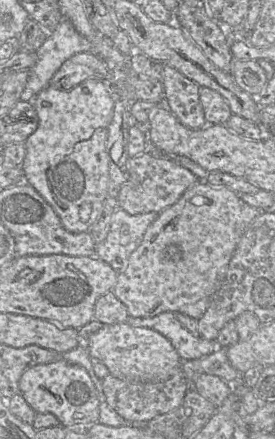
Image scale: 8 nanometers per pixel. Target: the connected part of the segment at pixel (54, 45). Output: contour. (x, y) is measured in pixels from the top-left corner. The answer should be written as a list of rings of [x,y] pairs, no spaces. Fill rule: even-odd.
[[[68,20],[62,21],[50,31],[46,41],[36,51],[38,59],[28,70],[28,80],[20,101],[30,101],[47,87],[51,78],[66,60],[82,52],[92,53],[92,44]]]

